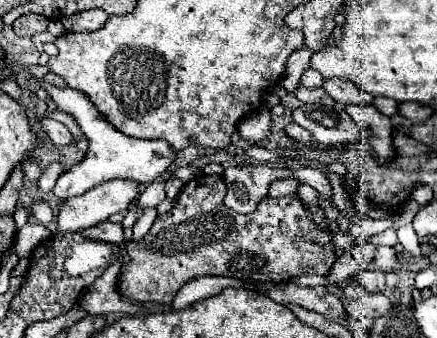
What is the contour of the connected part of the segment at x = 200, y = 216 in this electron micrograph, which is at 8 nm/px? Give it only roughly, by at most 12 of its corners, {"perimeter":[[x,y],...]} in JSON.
{"perimeter":[[203,174],[157,216],[117,292],[171,304],[199,276],[283,284],[337,260],[297,196],[229,212]]}

